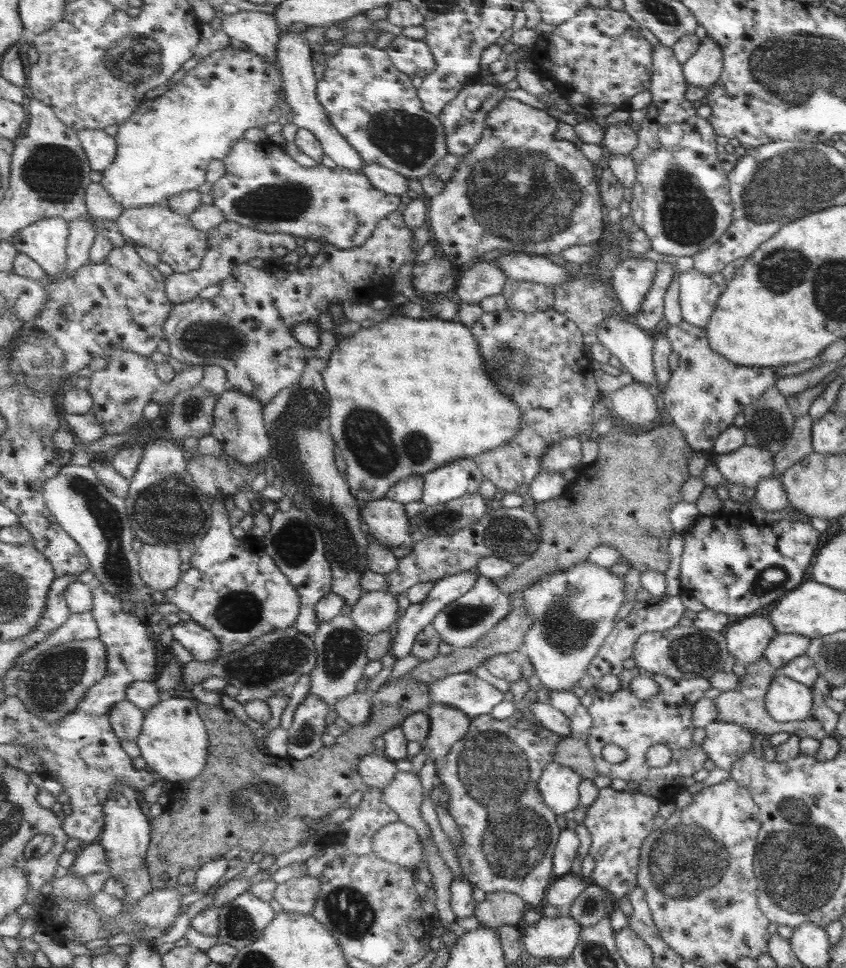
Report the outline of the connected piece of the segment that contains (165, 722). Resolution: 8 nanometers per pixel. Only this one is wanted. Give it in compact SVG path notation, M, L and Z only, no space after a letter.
M163 697L163 700L149 710L144 711L145 720L143 732L140 732L135 745L141 751L142 758L154 770L157 776L170 781L172 784L197 779L206 769L210 755L210 733L202 716L198 713L199 703L191 697L173 698Z

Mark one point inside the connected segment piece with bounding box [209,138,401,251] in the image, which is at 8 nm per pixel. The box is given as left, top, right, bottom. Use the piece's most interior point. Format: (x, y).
(265, 188)

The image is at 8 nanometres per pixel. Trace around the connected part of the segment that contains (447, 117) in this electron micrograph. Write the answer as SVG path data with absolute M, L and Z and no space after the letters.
M474 82L467 84L461 92L443 109L438 117L446 126L447 146L450 154L466 155L477 146L483 132L486 131L486 120L491 111L505 99L505 89L497 87L497 84Z

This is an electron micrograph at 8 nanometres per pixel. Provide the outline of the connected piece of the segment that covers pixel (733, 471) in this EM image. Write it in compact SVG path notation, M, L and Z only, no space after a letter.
M743 444L734 451L718 454L713 465L727 482L753 489L759 480L773 475L773 457L767 449Z

